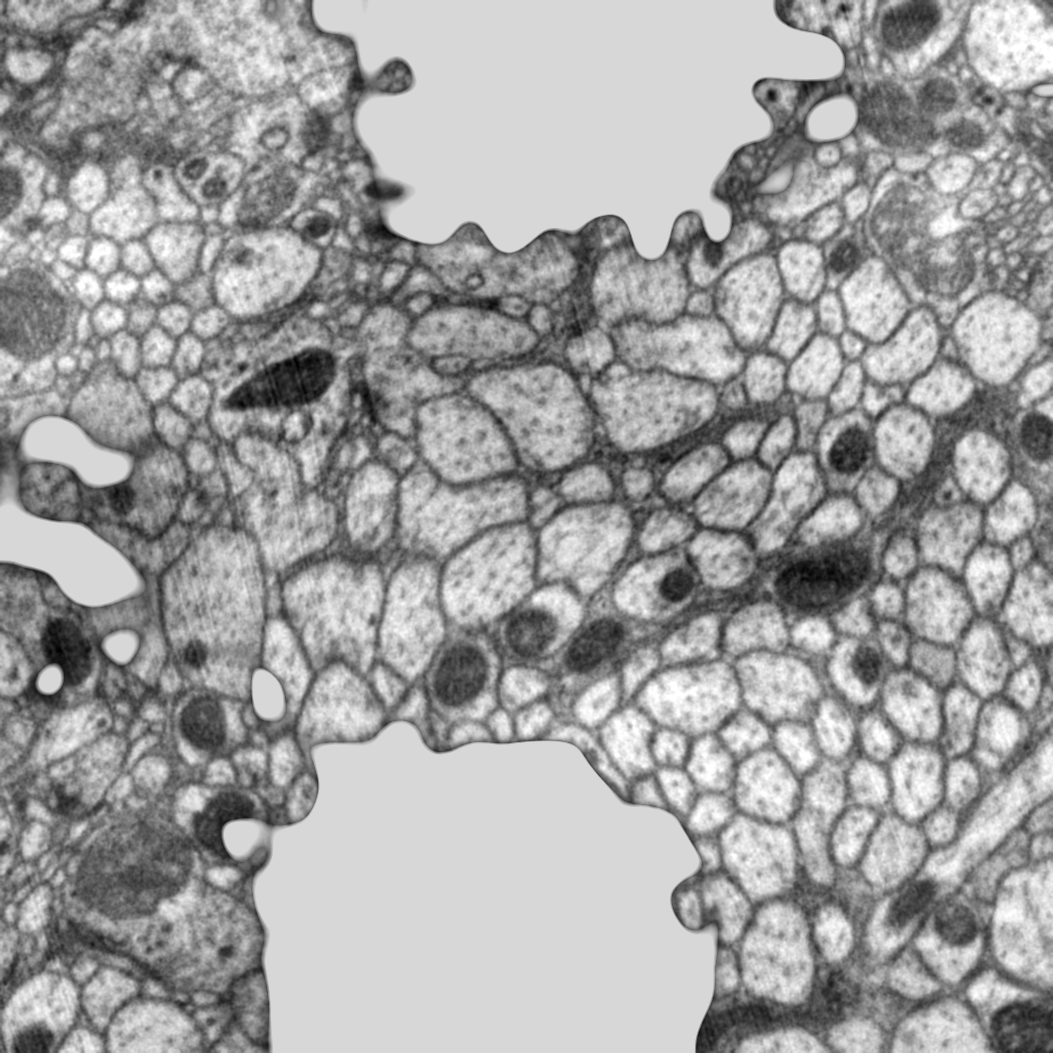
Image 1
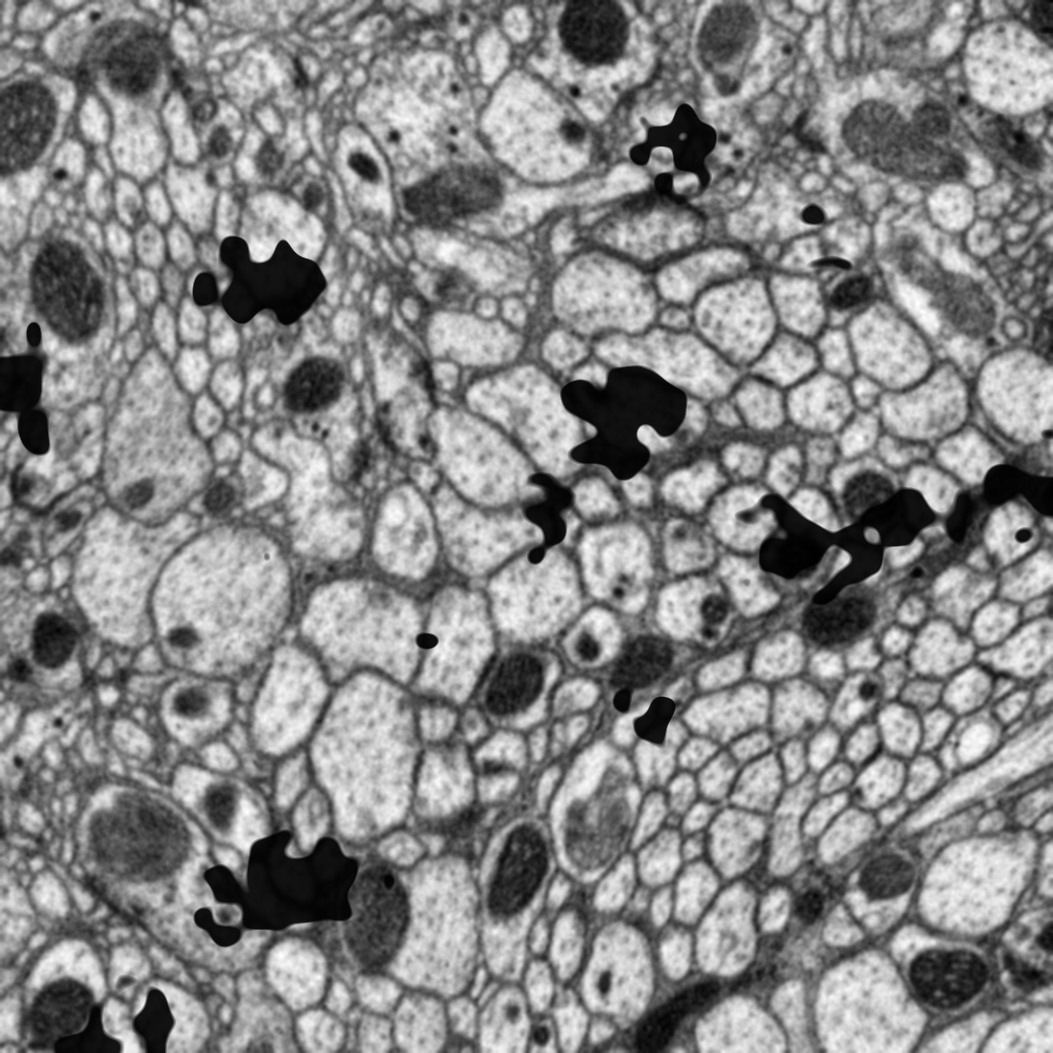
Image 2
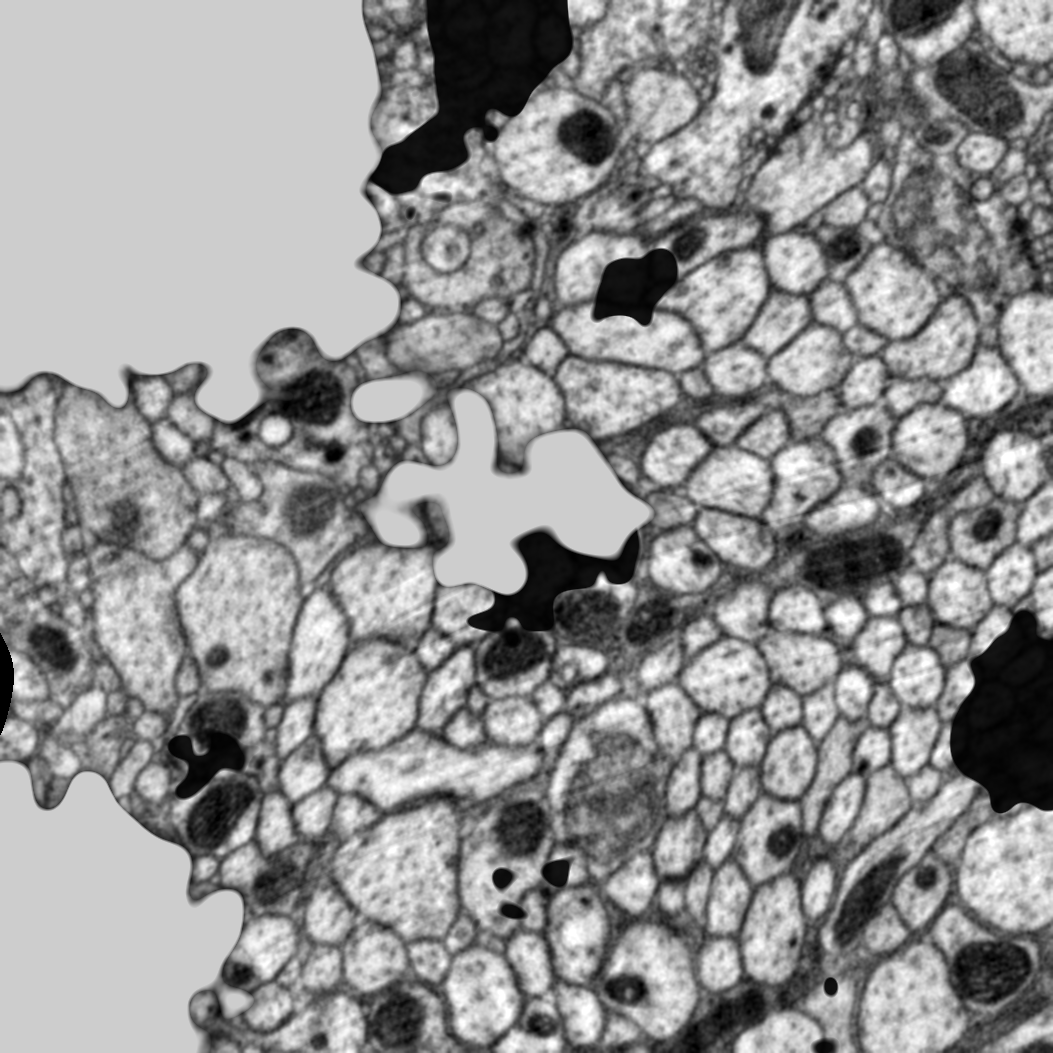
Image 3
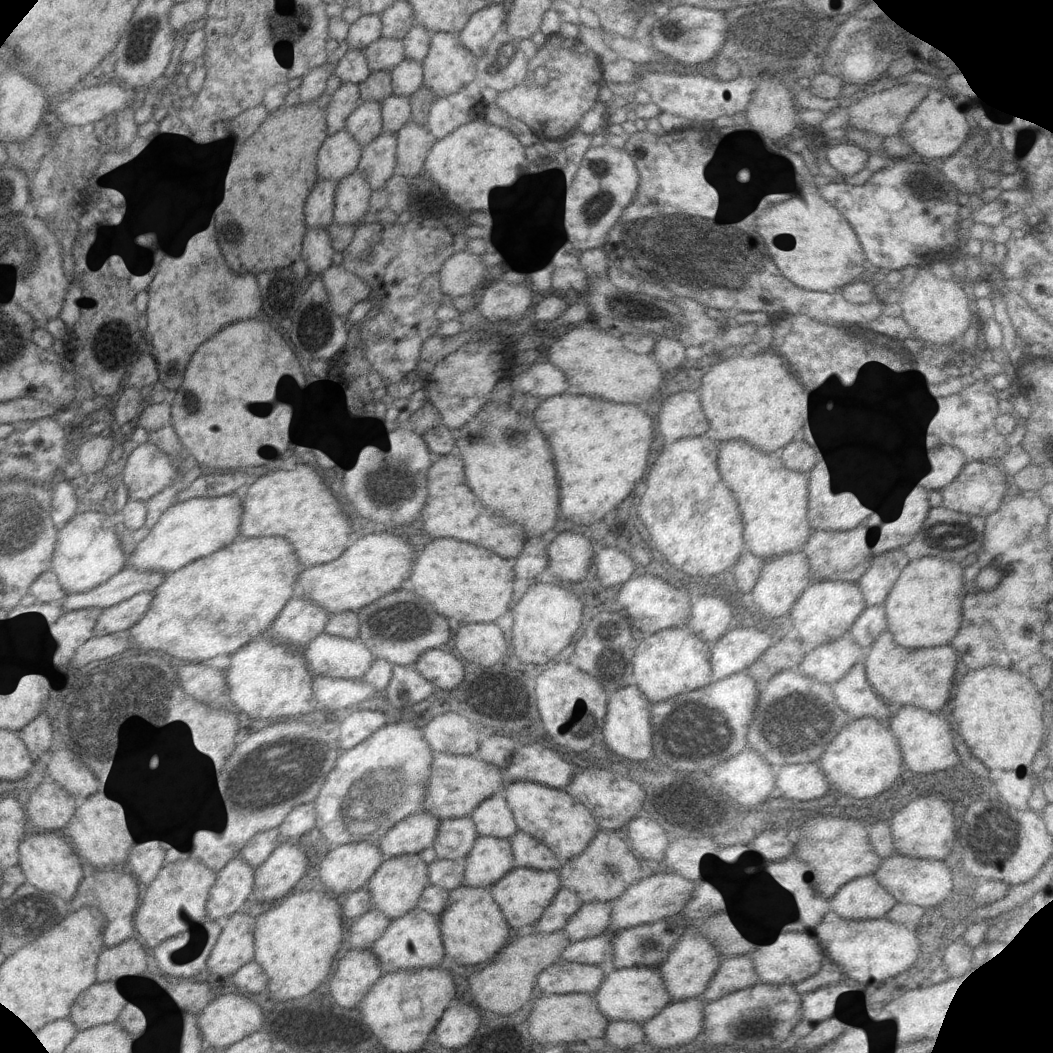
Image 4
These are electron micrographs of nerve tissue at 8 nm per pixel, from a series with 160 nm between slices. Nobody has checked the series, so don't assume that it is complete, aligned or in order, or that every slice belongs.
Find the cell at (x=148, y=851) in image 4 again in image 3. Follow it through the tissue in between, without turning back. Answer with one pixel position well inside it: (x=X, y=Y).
(x=429, y=959)

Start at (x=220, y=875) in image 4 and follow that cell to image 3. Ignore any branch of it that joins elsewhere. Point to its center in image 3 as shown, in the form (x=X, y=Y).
(x=527, y=954)

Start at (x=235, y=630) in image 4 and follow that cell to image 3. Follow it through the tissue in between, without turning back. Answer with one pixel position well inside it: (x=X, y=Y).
(x=368, y=701)

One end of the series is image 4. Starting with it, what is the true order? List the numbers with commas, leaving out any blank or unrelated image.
4, 2, 1, 3

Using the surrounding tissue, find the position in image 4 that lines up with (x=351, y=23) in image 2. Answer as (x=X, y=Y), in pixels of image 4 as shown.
(x=673, y=78)

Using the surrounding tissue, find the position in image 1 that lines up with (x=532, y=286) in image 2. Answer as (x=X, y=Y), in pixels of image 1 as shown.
(x=566, y=293)

